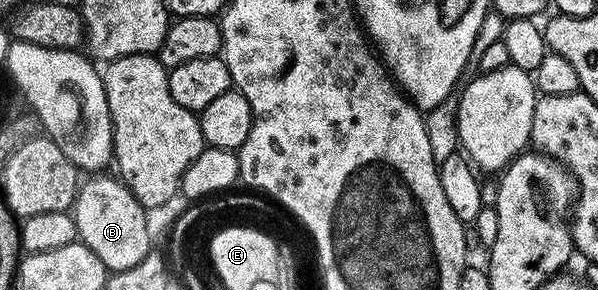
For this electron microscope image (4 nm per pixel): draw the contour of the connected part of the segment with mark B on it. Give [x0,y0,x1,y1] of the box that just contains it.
[73,173,152,272]

